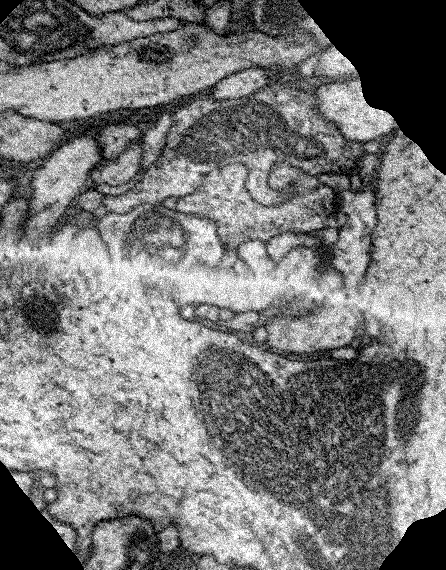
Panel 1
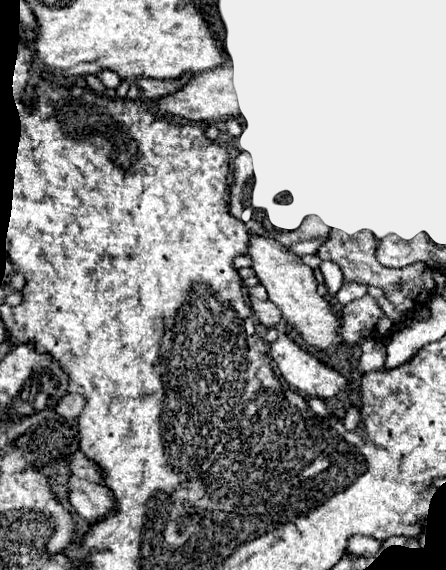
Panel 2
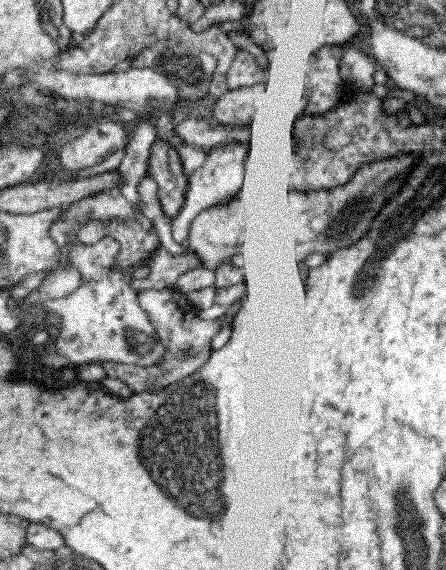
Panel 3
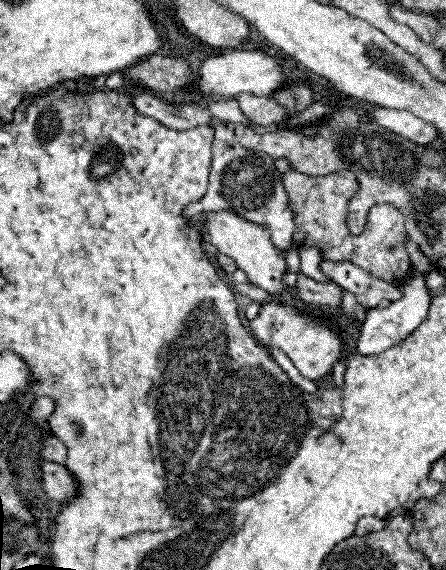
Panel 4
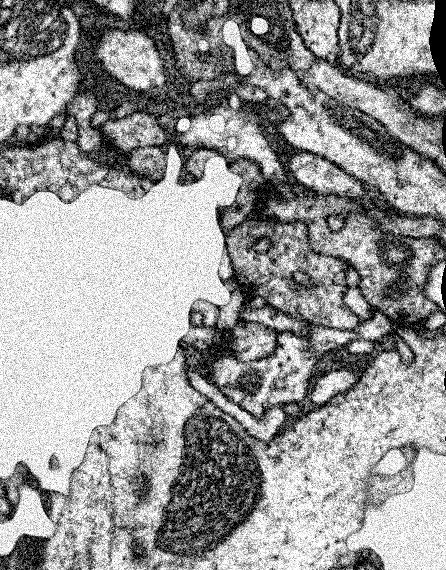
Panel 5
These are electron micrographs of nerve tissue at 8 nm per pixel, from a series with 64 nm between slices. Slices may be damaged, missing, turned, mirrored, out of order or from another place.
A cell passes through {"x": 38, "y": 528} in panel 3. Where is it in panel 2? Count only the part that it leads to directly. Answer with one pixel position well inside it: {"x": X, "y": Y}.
{"x": 363, "y": 547}

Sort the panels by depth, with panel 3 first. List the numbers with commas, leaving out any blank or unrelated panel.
3, 5, 4, 1, 2

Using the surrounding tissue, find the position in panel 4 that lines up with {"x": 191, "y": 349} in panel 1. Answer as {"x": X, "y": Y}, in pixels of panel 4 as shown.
{"x": 195, "y": 280}

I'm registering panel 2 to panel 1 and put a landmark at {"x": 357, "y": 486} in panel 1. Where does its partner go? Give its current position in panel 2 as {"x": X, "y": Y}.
{"x": 231, "y": 505}

